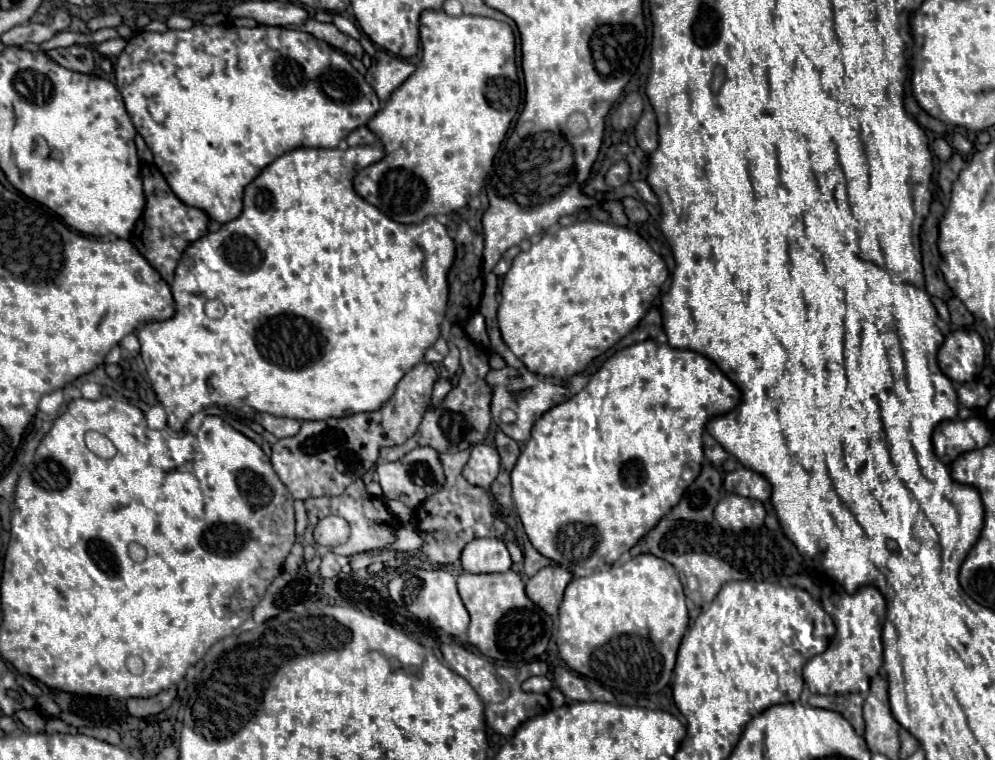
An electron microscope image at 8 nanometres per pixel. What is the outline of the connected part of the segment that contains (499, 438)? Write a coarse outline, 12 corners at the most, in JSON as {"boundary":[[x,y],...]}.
{"boundary":[[496,431],[494,445],[502,469],[512,471],[520,447],[514,439]]}

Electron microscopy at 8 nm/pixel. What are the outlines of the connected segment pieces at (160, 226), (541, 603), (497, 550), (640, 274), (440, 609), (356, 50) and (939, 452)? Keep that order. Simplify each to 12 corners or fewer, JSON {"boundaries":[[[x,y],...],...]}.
{"boundaries":[[[142,165],[146,209],[132,245],[172,283],[182,251],[208,235],[154,165]],[[548,565],[528,579],[526,595],[556,617],[572,575]],[[474,539],[462,551],[468,573],[500,573],[512,559],[500,539]],[[559,220],[514,257],[498,327],[560,381],[669,276],[636,231]],[[410,569],[390,597],[458,637],[470,615],[446,569]],[[306,19],[300,31],[324,39],[332,47],[362,59],[360,43],[332,23]],[[944,421],[932,435],[936,457],[948,467],[976,449],[964,421]]]}

